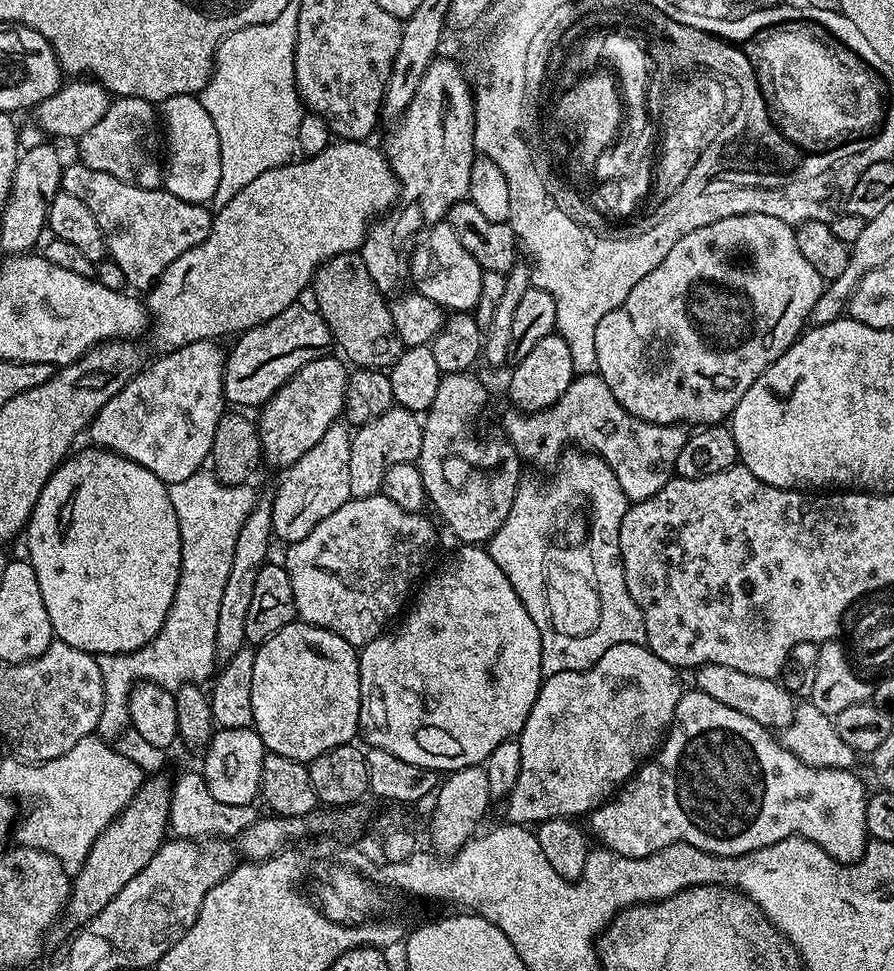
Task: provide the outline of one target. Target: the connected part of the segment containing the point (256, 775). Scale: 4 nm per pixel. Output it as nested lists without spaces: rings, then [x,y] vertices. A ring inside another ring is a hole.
[[[220,728],[213,731],[212,742],[202,754],[204,768],[202,775],[204,785],[210,790],[218,802],[226,802],[226,806],[246,806],[261,795],[262,772],[266,749],[262,738],[251,728]]]

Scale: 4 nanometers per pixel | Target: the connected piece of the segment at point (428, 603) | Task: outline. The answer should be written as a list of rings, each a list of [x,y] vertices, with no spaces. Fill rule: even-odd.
[[[466,544],[457,549],[456,557],[437,576],[423,581],[424,589],[422,584],[415,593],[416,605],[407,609],[409,612],[408,617],[407,612],[403,617],[404,625],[396,633],[385,631],[359,649],[360,726],[362,736],[369,740],[367,743],[373,748],[380,748],[384,744],[452,744],[452,756],[460,756],[460,752],[464,752],[464,756],[472,756],[472,752],[468,752],[468,744],[502,746],[502,742],[519,737],[530,717],[531,707],[538,698],[540,685],[545,678],[542,670],[542,638],[538,626],[534,626],[534,618],[530,618],[526,606],[522,606],[522,598],[518,598],[514,586],[510,586],[510,578],[506,578],[506,574],[498,570],[498,562],[490,558],[487,547]]]

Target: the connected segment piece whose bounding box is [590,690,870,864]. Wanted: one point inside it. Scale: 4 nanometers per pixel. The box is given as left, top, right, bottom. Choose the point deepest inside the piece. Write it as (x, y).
(720, 782)

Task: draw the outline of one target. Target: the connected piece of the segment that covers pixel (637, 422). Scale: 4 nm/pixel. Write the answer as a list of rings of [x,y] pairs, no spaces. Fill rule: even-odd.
[[[598,374],[577,375],[572,385],[566,390],[566,394],[562,394],[558,402],[554,402],[548,408],[543,408],[540,412],[511,411],[504,416],[503,435],[516,447],[516,453],[521,461],[528,463],[529,460],[540,468],[548,468],[553,463],[553,467],[561,459],[565,449],[569,447],[567,446],[569,440],[577,449],[598,455],[608,463],[610,470],[614,470],[614,478],[618,478],[618,486],[622,486],[630,502],[645,500],[658,494],[658,490],[662,490],[662,486],[666,486],[666,482],[673,479],[678,453],[682,451],[682,446],[689,438],[689,433],[679,424],[646,422],[627,412],[618,402],[618,398],[610,394],[610,386],[606,386],[606,382]]]

